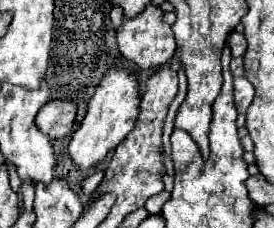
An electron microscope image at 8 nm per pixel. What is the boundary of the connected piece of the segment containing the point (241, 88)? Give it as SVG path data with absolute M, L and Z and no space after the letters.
M234 78L234 100L238 108L238 126L242 128L246 124L246 110L254 98L252 84L246 78Z

